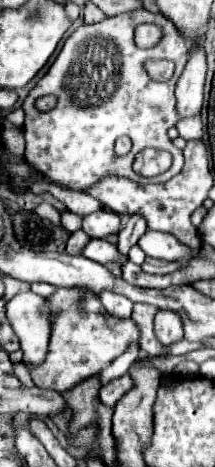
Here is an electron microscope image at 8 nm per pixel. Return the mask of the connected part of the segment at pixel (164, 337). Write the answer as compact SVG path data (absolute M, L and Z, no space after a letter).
M158 310L156 318L154 318L154 332L156 332L158 344L162 348L168 348L182 340L182 336L184 336L182 320L178 320L178 316L174 316L174 312Z

